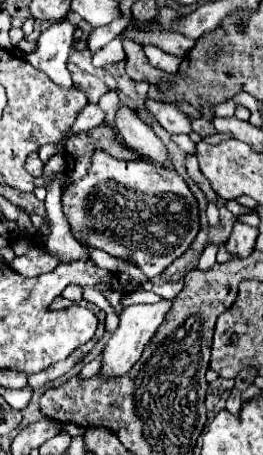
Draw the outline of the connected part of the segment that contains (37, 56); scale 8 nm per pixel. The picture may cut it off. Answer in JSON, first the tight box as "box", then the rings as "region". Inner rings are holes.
{"box":[26,20,76,86],"region":[[[68,20],[62,22],[54,22],[48,30],[44,30],[38,40],[36,40],[36,48],[32,52],[26,54],[26,60],[42,70],[44,74],[48,74],[48,78],[52,82],[56,82],[58,86],[74,86],[70,72],[66,68],[68,56],[70,56],[70,44],[74,40],[74,30],[76,26]]]}

